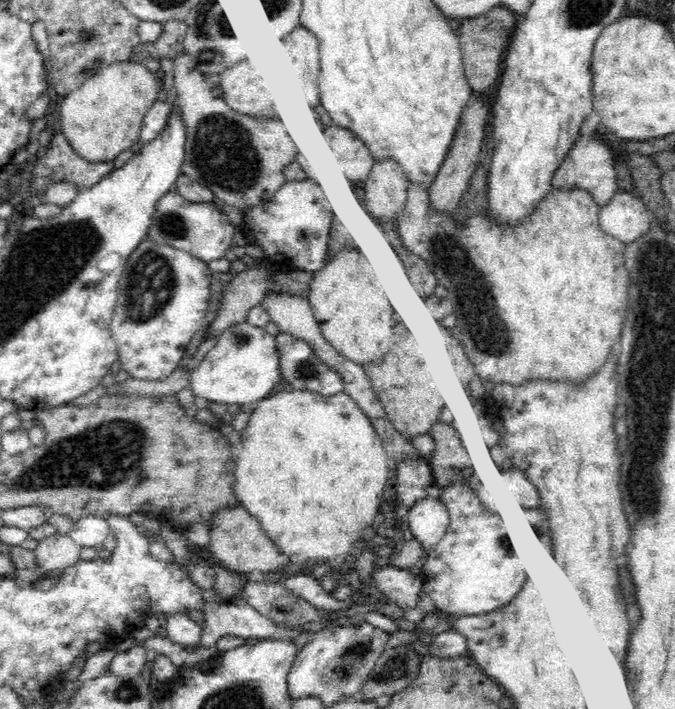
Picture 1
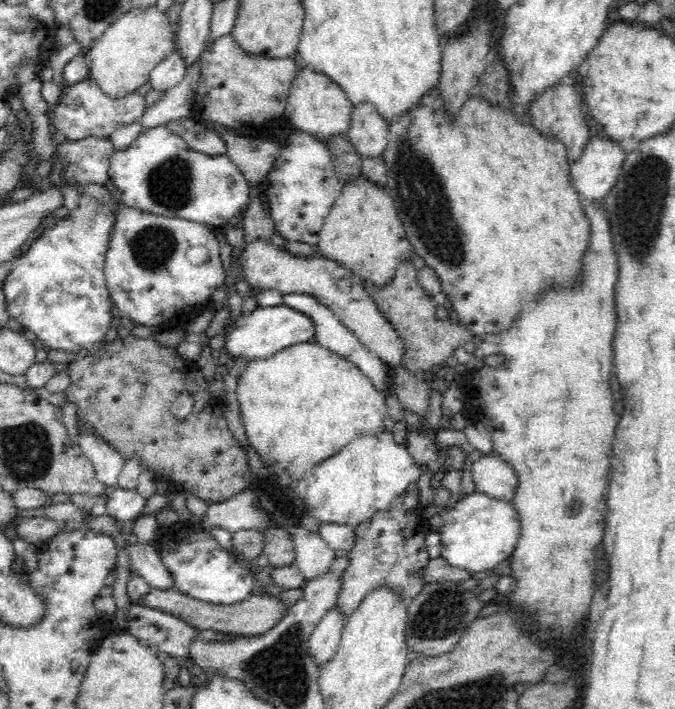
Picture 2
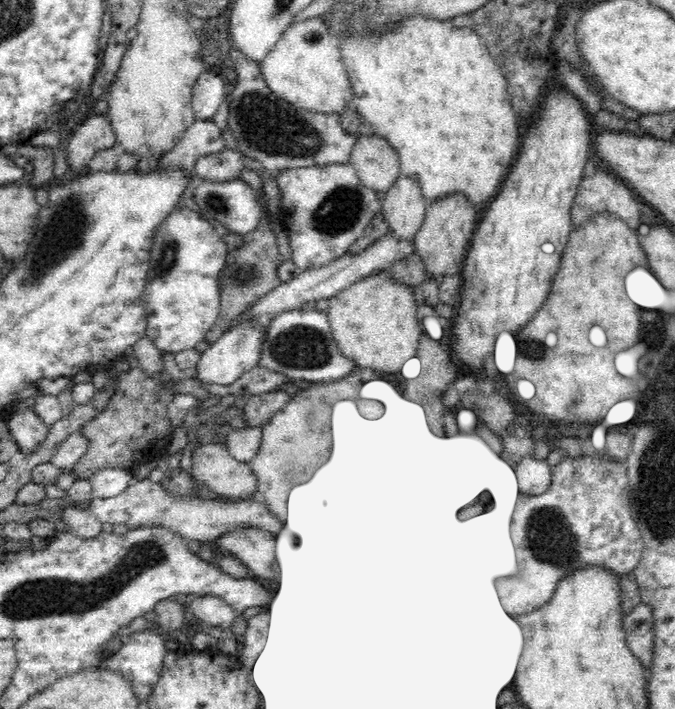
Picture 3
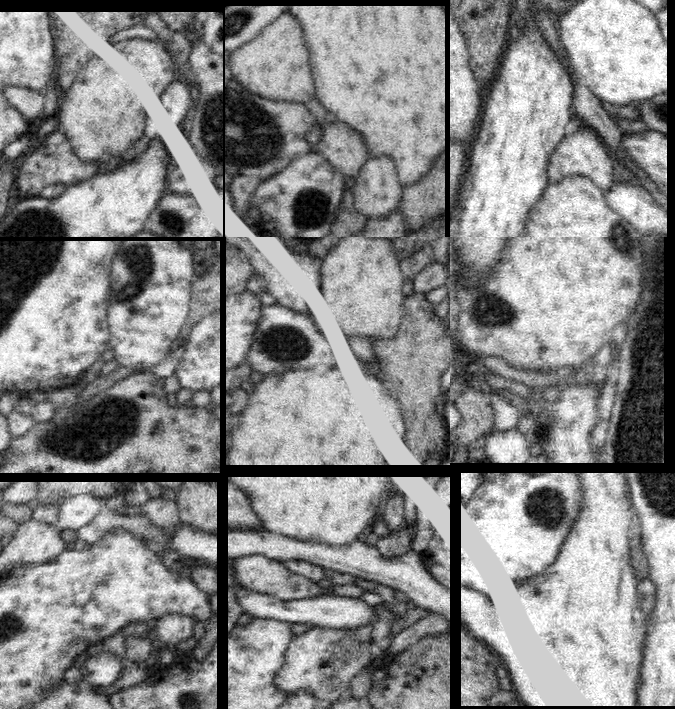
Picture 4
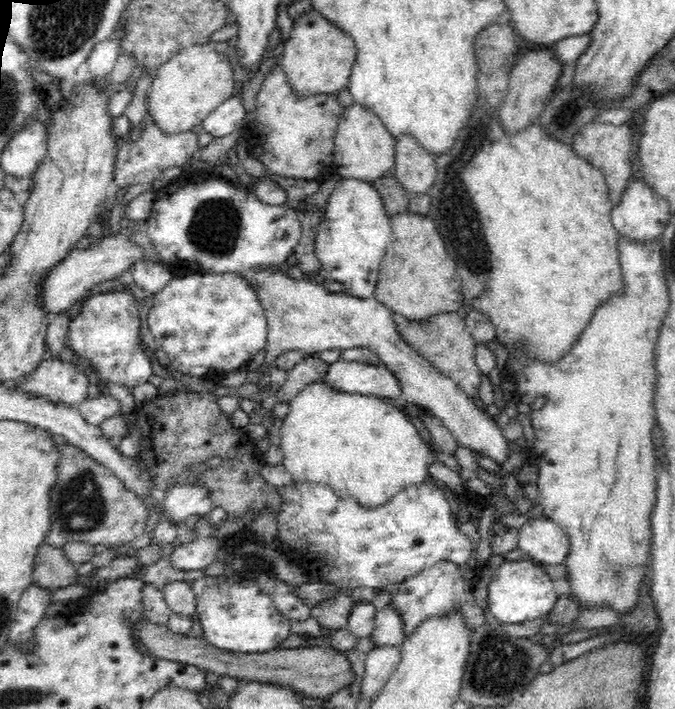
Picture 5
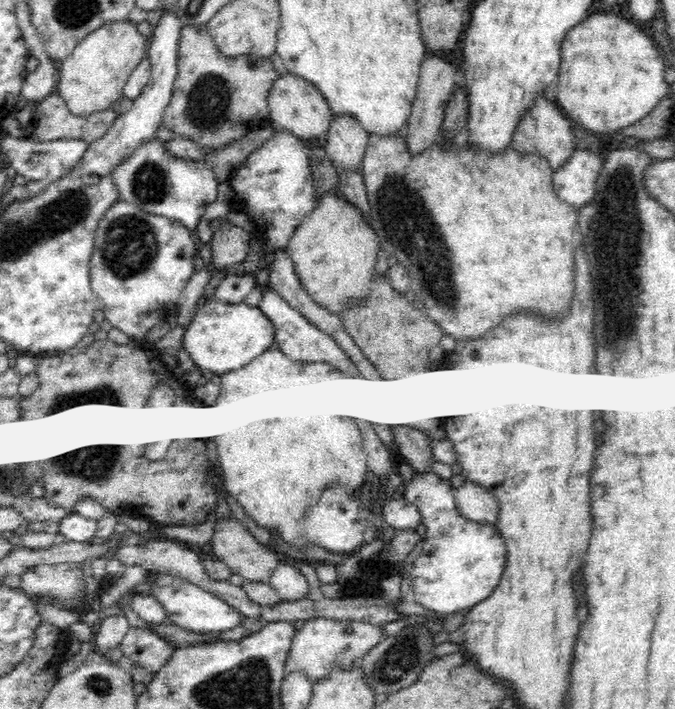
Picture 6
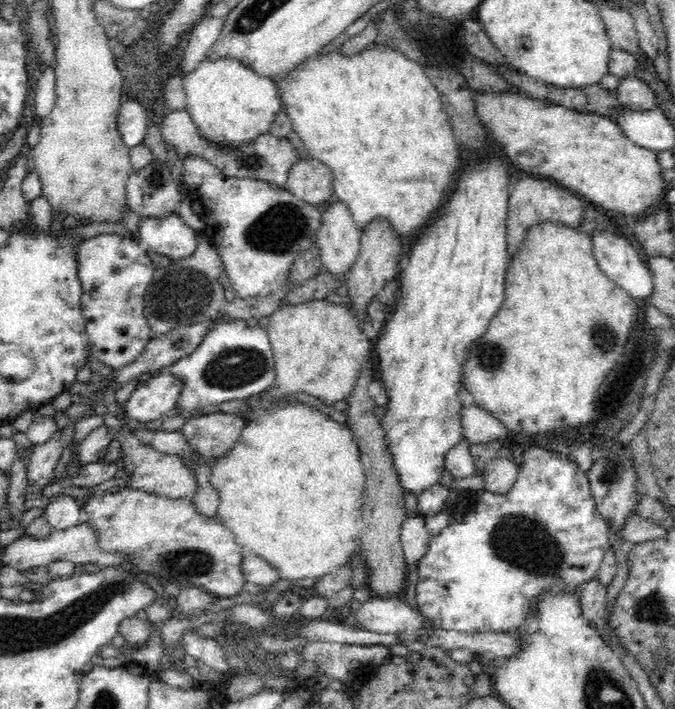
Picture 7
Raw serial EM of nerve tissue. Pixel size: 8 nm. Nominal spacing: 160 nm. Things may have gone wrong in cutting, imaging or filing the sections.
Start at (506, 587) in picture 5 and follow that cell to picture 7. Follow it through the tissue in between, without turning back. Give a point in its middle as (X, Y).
(484, 573)

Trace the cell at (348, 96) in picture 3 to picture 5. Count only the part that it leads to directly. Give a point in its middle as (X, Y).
(318, 58)

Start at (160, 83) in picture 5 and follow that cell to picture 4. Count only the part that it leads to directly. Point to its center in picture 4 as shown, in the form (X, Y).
(106, 113)

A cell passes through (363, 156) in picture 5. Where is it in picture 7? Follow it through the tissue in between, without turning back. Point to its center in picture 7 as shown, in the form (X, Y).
(310, 180)

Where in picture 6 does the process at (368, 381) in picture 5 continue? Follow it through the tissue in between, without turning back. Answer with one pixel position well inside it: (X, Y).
(223, 337)

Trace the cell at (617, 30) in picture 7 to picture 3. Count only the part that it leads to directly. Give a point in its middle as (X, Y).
(674, 2)

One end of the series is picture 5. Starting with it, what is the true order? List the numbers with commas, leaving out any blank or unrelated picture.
5, 2, 6, 1, 4, 3, 7

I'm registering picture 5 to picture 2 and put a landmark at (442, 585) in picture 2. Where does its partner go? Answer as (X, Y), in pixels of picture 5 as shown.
(487, 641)

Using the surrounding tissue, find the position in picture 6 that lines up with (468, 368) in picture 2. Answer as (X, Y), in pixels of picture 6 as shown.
(443, 359)

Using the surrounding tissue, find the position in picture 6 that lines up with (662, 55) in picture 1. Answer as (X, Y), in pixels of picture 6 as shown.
(624, 41)

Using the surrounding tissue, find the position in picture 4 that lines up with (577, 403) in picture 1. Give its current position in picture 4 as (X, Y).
(574, 360)

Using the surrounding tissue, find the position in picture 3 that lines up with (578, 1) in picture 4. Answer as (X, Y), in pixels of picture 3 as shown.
(615, 16)

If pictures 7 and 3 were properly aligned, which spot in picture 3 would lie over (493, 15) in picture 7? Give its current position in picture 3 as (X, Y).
(577, 25)

